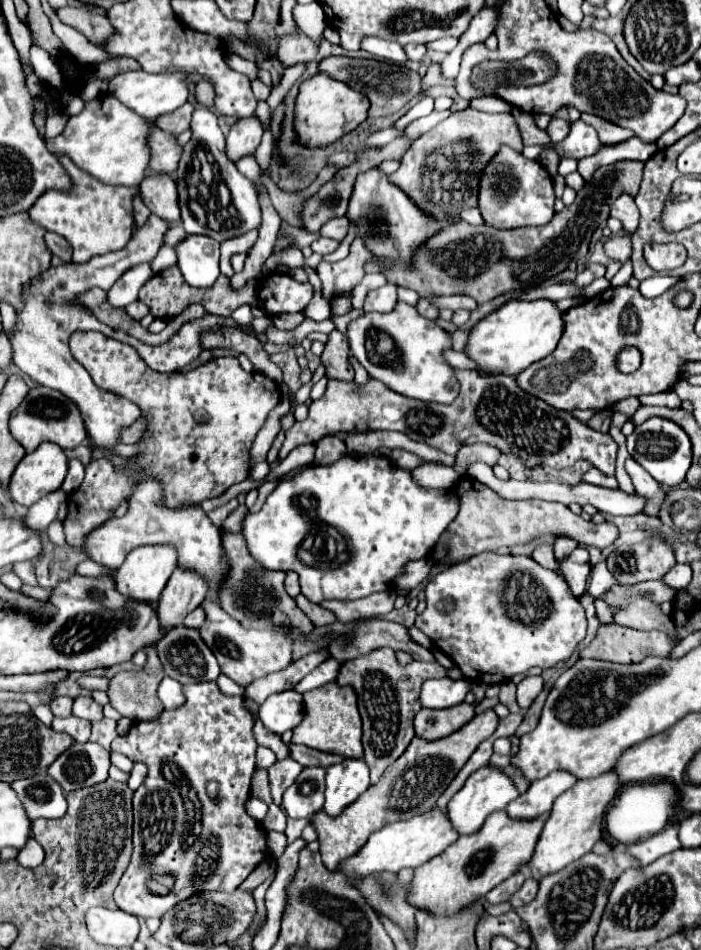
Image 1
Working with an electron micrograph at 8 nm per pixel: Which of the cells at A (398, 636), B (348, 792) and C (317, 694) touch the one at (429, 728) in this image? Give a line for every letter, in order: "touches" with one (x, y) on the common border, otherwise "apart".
A: apart
B: apart
C: apart

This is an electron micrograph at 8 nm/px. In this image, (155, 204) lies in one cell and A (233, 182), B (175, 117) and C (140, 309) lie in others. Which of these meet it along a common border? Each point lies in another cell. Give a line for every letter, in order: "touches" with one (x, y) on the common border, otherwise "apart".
A: touches (177, 197)
B: apart
C: apart

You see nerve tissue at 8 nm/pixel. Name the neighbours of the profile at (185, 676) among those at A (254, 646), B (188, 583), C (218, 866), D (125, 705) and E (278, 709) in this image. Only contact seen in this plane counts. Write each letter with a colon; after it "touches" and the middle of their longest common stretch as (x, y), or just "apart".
A: touches (210, 649)
B: touches (173, 627)
C: touches (199, 682)
D: touches (160, 661)
E: apart

